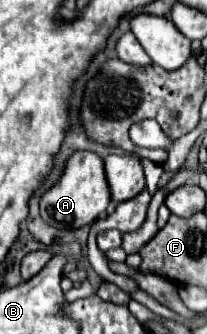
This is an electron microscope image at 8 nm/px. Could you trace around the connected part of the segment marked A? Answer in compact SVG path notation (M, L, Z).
M74 151L66 163L60 179L42 193L40 215L56 229L78 229L90 225L106 213L110 203L110 189L106 187L106 175L102 171L102 159L90 151Z

